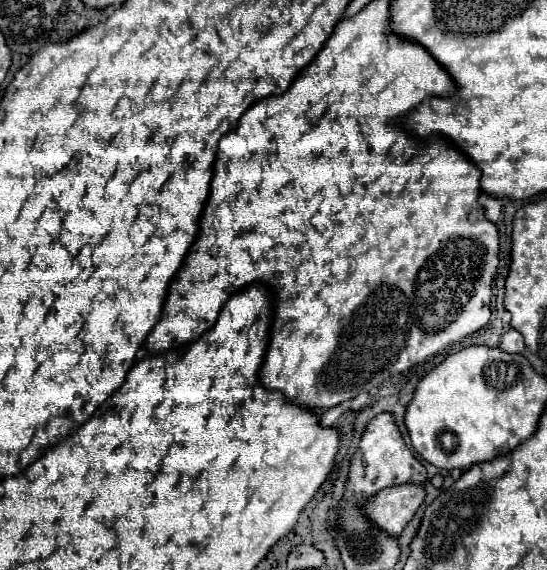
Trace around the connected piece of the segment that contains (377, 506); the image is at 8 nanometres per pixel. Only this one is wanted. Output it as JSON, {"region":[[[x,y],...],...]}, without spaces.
{"region":[[[400,485],[382,489],[374,497],[368,497],[362,503],[362,511],[376,529],[384,531],[390,537],[398,537],[422,501],[422,485]]]}

